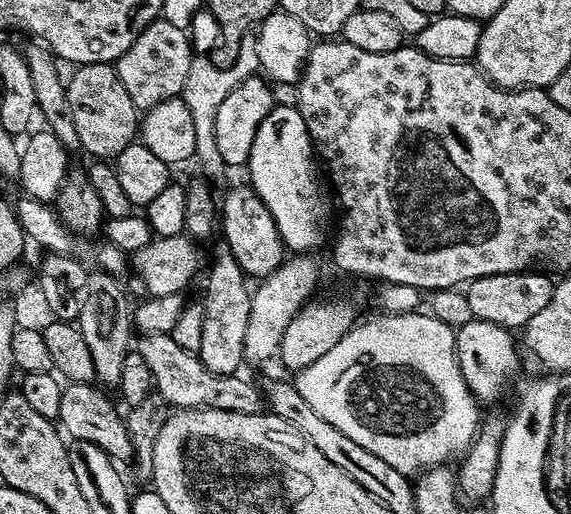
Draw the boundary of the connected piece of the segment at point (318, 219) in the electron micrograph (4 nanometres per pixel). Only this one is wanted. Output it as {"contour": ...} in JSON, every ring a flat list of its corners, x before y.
{"contour":[[274,105,270,113,258,127,254,137,254,145,250,149,250,157,246,164,246,172,252,180,250,186,258,198,270,209,274,221,278,225,280,240,285,248,292,253,312,253,315,247,324,239,328,231,328,218,334,215,334,199,330,194,329,184,322,174,321,164,318,162,316,148,312,146,312,139,308,136,306,121,302,117,299,107,289,105,280,107]]}

